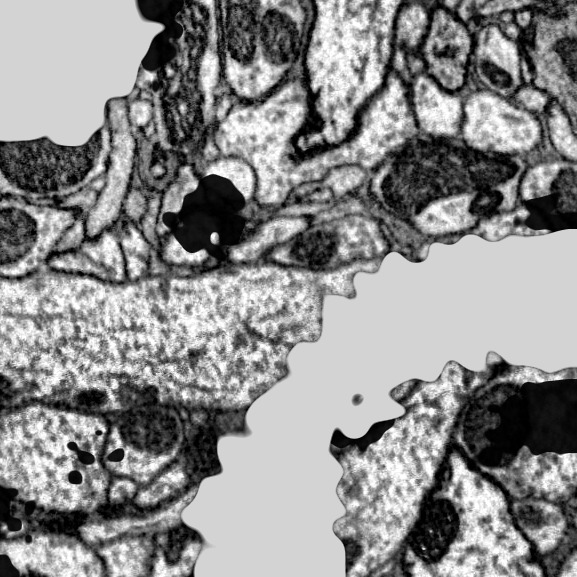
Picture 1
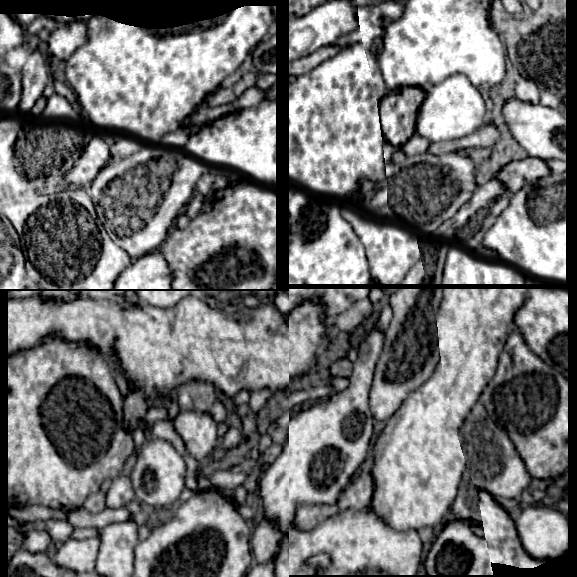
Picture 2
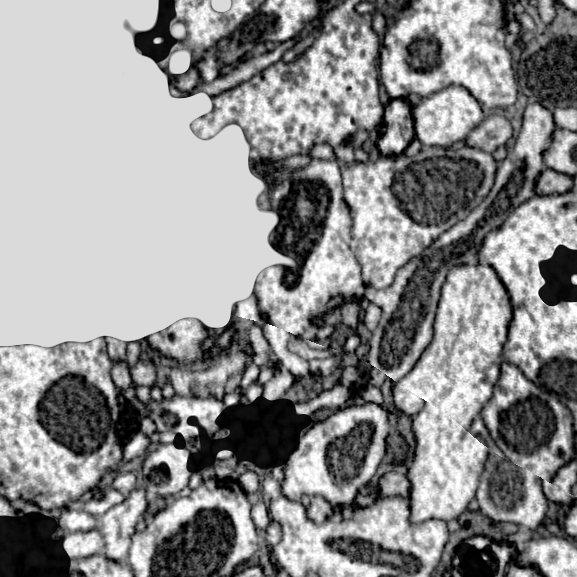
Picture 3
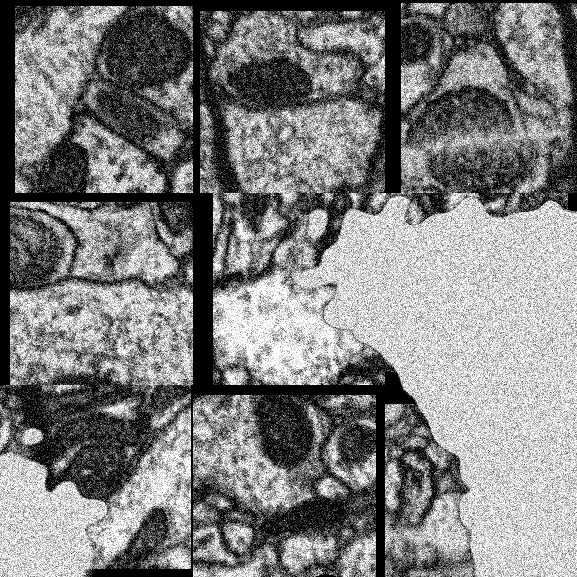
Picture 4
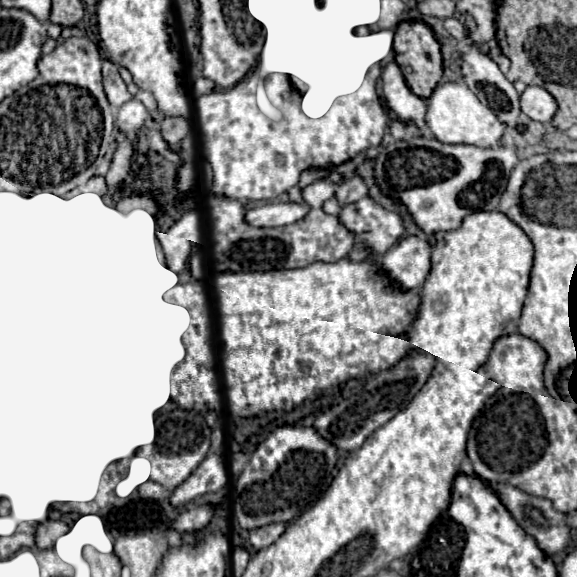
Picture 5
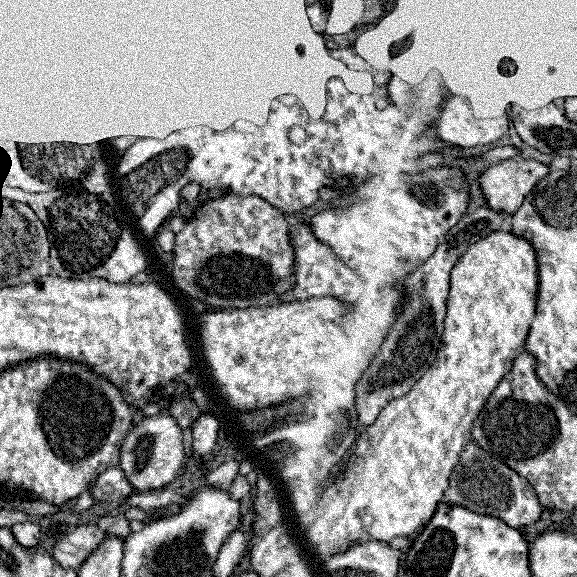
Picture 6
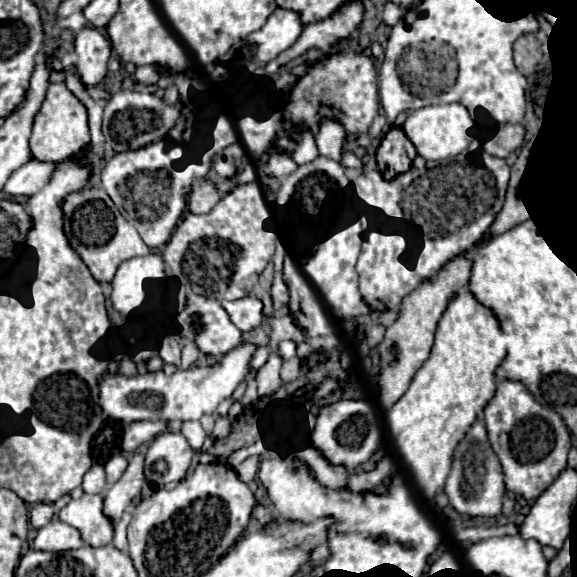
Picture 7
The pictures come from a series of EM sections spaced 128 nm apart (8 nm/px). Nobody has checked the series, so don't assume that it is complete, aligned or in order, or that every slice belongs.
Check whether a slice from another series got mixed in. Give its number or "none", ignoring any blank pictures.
none

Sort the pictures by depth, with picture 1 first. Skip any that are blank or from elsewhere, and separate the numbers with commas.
1, 5, 4, 6, 2, 3, 7

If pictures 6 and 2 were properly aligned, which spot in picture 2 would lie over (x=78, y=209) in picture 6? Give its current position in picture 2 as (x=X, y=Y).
(x=55, y=221)

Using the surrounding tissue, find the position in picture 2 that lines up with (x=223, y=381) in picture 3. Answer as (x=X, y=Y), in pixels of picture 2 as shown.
(x=222, y=382)

